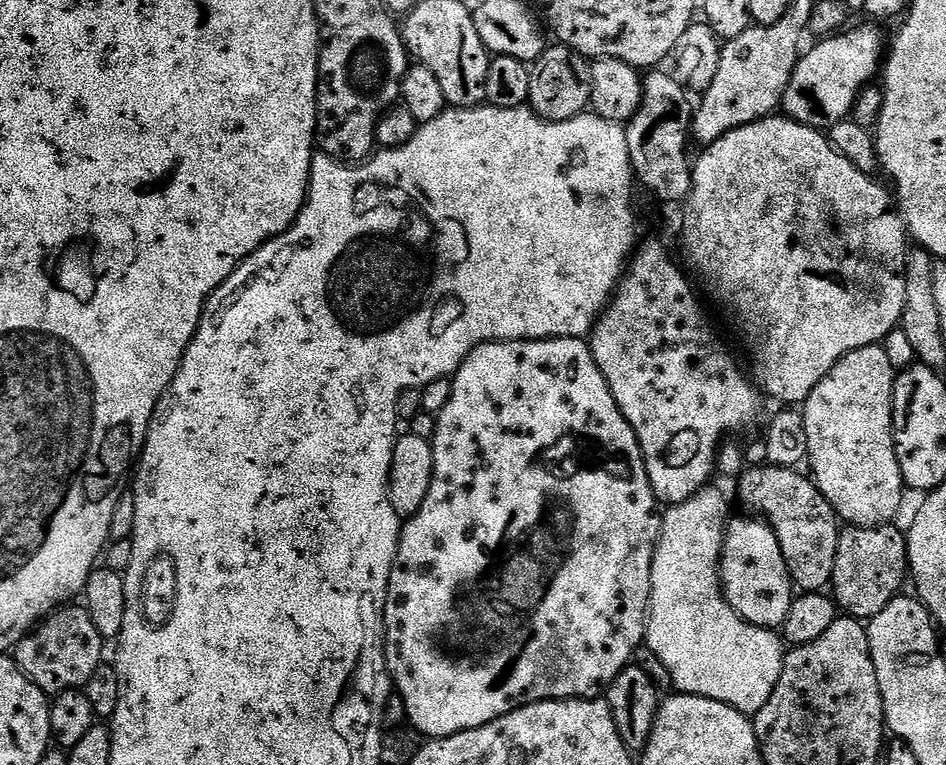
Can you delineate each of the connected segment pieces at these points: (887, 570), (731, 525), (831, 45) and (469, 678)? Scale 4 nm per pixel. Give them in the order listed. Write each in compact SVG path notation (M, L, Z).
M895 523L880 528L845 527L840 534L838 550L834 554L831 595L839 611L861 622L872 620L897 596L906 584L908 571L908 542Z
M760 518L729 519L724 534L724 548L720 551L720 583L728 605L755 628L776 630L783 625L794 599L792 576L778 546L772 528Z
M868 27L872 28L856 28L853 32L844 30L839 34L821 39L819 42L813 43L814 46L809 52L807 49L801 55L796 62L794 74L784 91L782 112L787 119L794 120L805 128L827 130L851 117L852 107L856 104L856 99L860 97L861 90L873 83L872 75L875 72L877 75L878 69L881 67L882 49L886 44L886 40L880 37L880 32L876 29L879 27Z
M563 336L563 337L562 337L562 338L558 338L558 339L557 339L557 340L502 340L502 341L499 341L499 342L497 342L497 343L494 343L494 344L479 344L479 346L478 346L478 347L477 347L477 348L476 348L476 349L474 349L474 351L473 351L473 352L472 352L472 353L471 353L471 354L470 354L470 355L468 355L468 356L467 356L467 357L466 357L466 358L465 358L465 359L464 359L464 361L463 361L463 362L462 362L462 366L461 366L461 367L460 367L460 369L459 369L459 370L457 370L457 371L456 371L456 375L455 375L455 376L453 376L453 377L451 377L451 382L452 382L452 389L451 389L451 390L450 390L450 398L449 398L449 401L448 401L448 402L446 402L446 406L445 406L445 408L444 408L444 409L442 409L442 411L441 411L441 412L440 412L440 414L439 414L439 415L437 415L437 416L436 416L436 433L435 433L435 434L434 434L434 438L433 438L433 439L432 439L432 440L431 440L431 442L430 442L430 443L431 443L431 446L432 446L432 457L433 457L433 458L434 458L434 474L433 474L433 475L432 475L432 481L431 481L431 482L430 482L430 494L426 494L426 502L422 502L422 506L421 506L421 507L420 507L420 509L419 509L419 510L418 510L418 514L417 514L417 515L416 515L416 516L413 516L413 517L411 517L411 519L409 519L409 520L408 520L408 521L407 521L407 523L405 523L405 524L404 524L404 525L403 525L403 527L401 527L401 530L400 530L400 545L399 545L399 546L398 546L398 550L397 550L397 551L396 551L396 561L395 561L395 562L394 562L394 566L393 566L393 567L392 567L392 573L391 573L391 574L390 574L390 582L389 582L389 583L388 583L388 593L387 593L387 594L386 594L386 602L385 602L385 603L384 603L384 614L383 614L383 617L382 617L382 623L383 623L383 625L384 625L384 658L385 658L385 661L386 661L386 667L387 667L387 670L388 670L388 674L389 674L389 677L390 677L390 679L391 679L391 681L392 681L392 683L393 683L393 685L394 685L394 692L395 692L395 695L396 695L396 696L397 696L397 697L398 697L398 696L399 696L399 695L400 695L400 700L401 700L401 702L402 702L402 703L404 703L404 712L405 712L405 714L406 714L406 715L408 715L408 720L409 720L409 721L408 721L408 720L407 720L407 723L408 723L408 724L409 724L409 725L411 725L411 727L412 727L412 728L413 728L413 729L415 729L415 731L417 731L417 732L419 732L419 733L420 733L420 735L421 735L421 737L424 737L424 738L439 738L439 737L441 737L441 736L453 736L453 735L454 735L454 734L458 734L458 733L459 733L459 732L465 732L465 731L466 731L466 730L474 730L474 729L475 729L475 728L481 728L481 727L482 727L482 726L486 726L486 725L487 725L487 724L489 724L489 723L490 723L490 722L494 722L494 721L495 721L495 720L497 720L497 719L498 719L498 718L502 718L502 717L503 717L503 716L505 716L505 715L506 715L506 714L510 714L510 713L511 713L511 712L513 712L513 711L514 711L514 710L515 710L515 709L516 709L516 708L521 708L521 707L522 707L522 705L523 705L523 704L537 704L537 703L538 703L538 702L542 702L542 701L543 701L543 700L590 700L590 699L593 699L593 698L600 698L600 697L603 697L603 696L604 696L604 695L605 695L605 693L607 693L607 690L608 690L608 687L610 687L610 685L612 685L612 683L613 683L613 682L614 682L614 678L618 678L618 674L619 674L619 673L620 673L620 672L621 672L621 671L622 671L622 670L623 670L623 669L624 669L624 668L627 668L627 667L629 667L629 665L631 665L631 664L632 664L632 663L633 663L633 660L632 660L632 655L634 655L634 654L635 654L635 652L636 652L636 647L638 647L638 646L639 646L639 644L640 644L640 647L641 647L641 645L643 645L643 644L644 644L644 643L645 643L645 640L646 640L646 621L647 621L647 618L648 618L648 599L649 599L649 598L650 598L650 594L651 594L651 593L652 593L652 559L653 559L653 558L654 558L654 554L655 554L655 553L656 553L656 541L657 541L657 540L659 540L659 539L660 539L660 521L661 521L661 517L660 517L660 516L659 516L659 515L658 515L658 512L657 512L657 516L656 516L656 508L657 508L657 509L658 509L658 501L657 501L657 499L656 499L656 496L655 496L655 495L654 495L654 493L653 493L653 492L652 492L652 487L651 487L651 486L650 486L650 482L649 482L649 481L648 481L648 475L647 475L647 474L646 474L646 470L645 470L645 469L644 469L644 456L643 456L643 455L642 455L642 453L641 453L641 452L640 452L640 444L639 444L639 443L638 443L638 441L636 441L636 435L635 435L635 434L634 434L634 430L633 430L633 429L632 429L632 427L630 427L630 426L629 426L629 424L628 424L628 423L627 423L627 422L626 422L626 418L625 418L625 417L624 417L624 416L623 416L623 415L622 415L622 413L621 413L621 412L620 412L620 411L619 411L619 410L618 410L618 406L617 406L617 405L616 405L616 403L615 403L615 402L614 402L614 394L610 394L610 386L609 386L609 385L608 385L608 383L607 383L607 382L606 382L606 378L605 378L605 377L604 377L604 376L603 376L603 375L602 375L602 374L601 374L601 373L600 373L600 371L599 371L599 370L598 370L598 366L597 366L597 365L596 365L596 363L595 363L595 362L594 362L594 358L593 358L593 357L592 357L592 350L591 350L591 347L589 347L589 345L588 345L588 344L587 344L587 343L585 343L585 341L584 341L584 340L583 340L583 339L580 339L580 338L577 338L577 337L574 337L574 336Z

